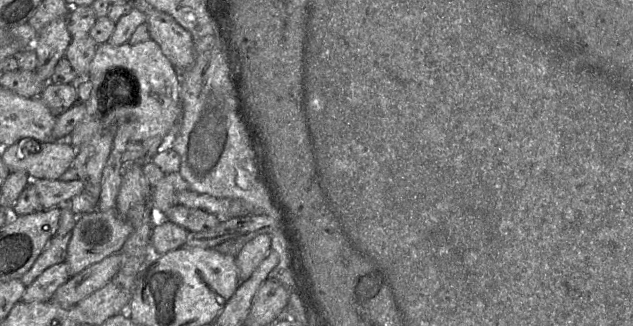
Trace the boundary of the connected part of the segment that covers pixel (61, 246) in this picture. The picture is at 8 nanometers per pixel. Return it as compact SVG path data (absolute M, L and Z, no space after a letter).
M71 234L54 236L32 267L21 277L25 287L30 286L49 267L66 262Z

